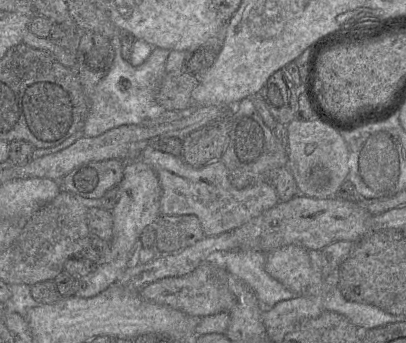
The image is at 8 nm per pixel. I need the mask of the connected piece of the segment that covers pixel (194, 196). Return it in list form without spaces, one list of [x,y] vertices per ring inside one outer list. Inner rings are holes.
[[[147,147],[135,160],[151,166],[159,179],[161,215],[195,215],[200,220],[205,236],[218,236],[239,228],[280,202],[275,188],[265,181],[243,189],[234,187],[221,159],[194,168],[181,157]]]

